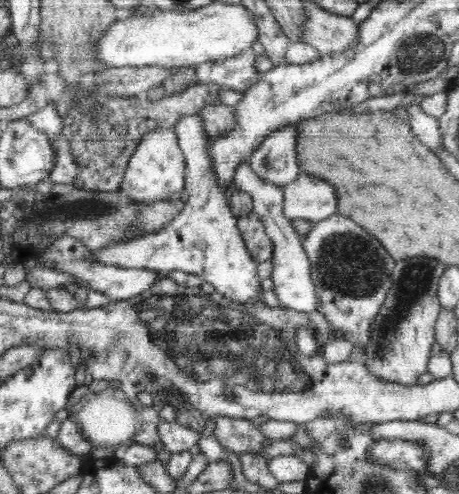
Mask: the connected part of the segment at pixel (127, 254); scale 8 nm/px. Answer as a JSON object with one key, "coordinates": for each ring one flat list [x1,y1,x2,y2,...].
{"coordinates":[[196,115,182,116,174,125,177,132,179,148,185,157,185,191,188,194,188,201,185,202,184,209,172,219,172,221,155,234,148,234,135,240,127,242,115,242,110,246,95,250,93,257,97,263,102,265,113,265,126,269,147,269,155,271,163,276,170,271,184,271,196,274,210,285,215,287,215,291,223,295,230,301,236,303,256,303,260,300,261,279,257,272,257,262,252,259,250,252,246,249,240,230,237,228,236,216,230,210,226,201,225,190,218,184,216,174,212,170,212,158,208,154,209,135,204,131,202,118]]}

